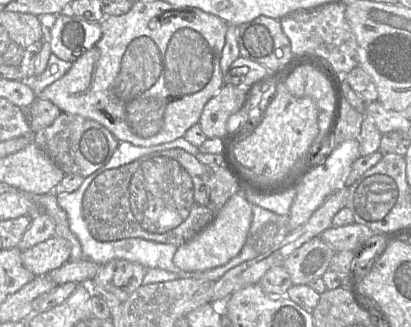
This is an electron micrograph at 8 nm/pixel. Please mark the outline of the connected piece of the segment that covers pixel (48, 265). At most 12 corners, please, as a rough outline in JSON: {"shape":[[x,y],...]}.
{"shape":[[54,235],[22,251],[24,267],[45,276],[70,261],[70,243]]}

